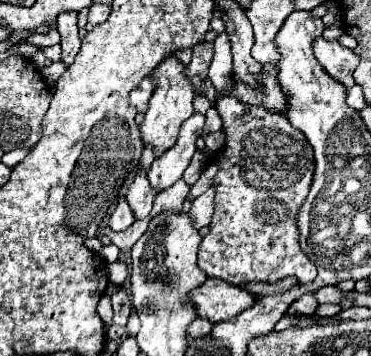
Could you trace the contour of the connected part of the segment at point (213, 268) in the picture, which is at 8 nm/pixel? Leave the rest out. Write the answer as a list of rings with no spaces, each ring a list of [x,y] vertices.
[[[221,33],[213,43],[208,77],[219,95],[215,107],[223,117],[227,145],[217,157],[221,171],[215,177],[215,215],[211,231],[201,241],[197,265],[205,275],[231,285],[257,281],[275,283],[287,275],[297,277],[299,283],[311,283],[317,269],[299,247],[297,213],[313,183],[313,147],[285,115],[271,113],[265,107],[249,105],[233,97],[232,67],[229,39],[227,33]]]

